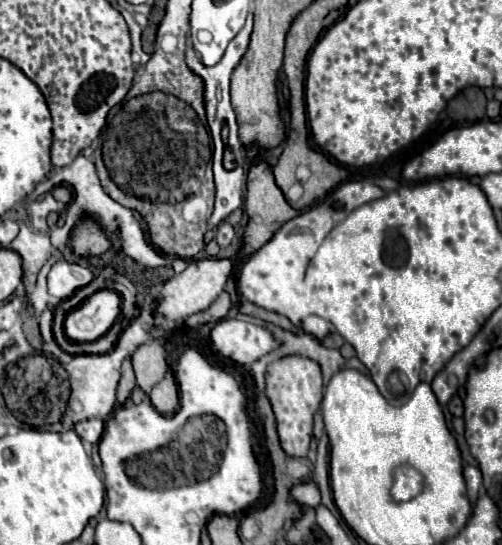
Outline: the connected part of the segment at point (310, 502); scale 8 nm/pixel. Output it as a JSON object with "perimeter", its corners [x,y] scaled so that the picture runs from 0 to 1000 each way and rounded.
{"perimeter":[[[612,884],[612,888],[584,892],[576,910],[600,932],[631,932],[635,921],[639,921],[639,906],[635,906],[635,895],[627,892],[627,884]]]}

